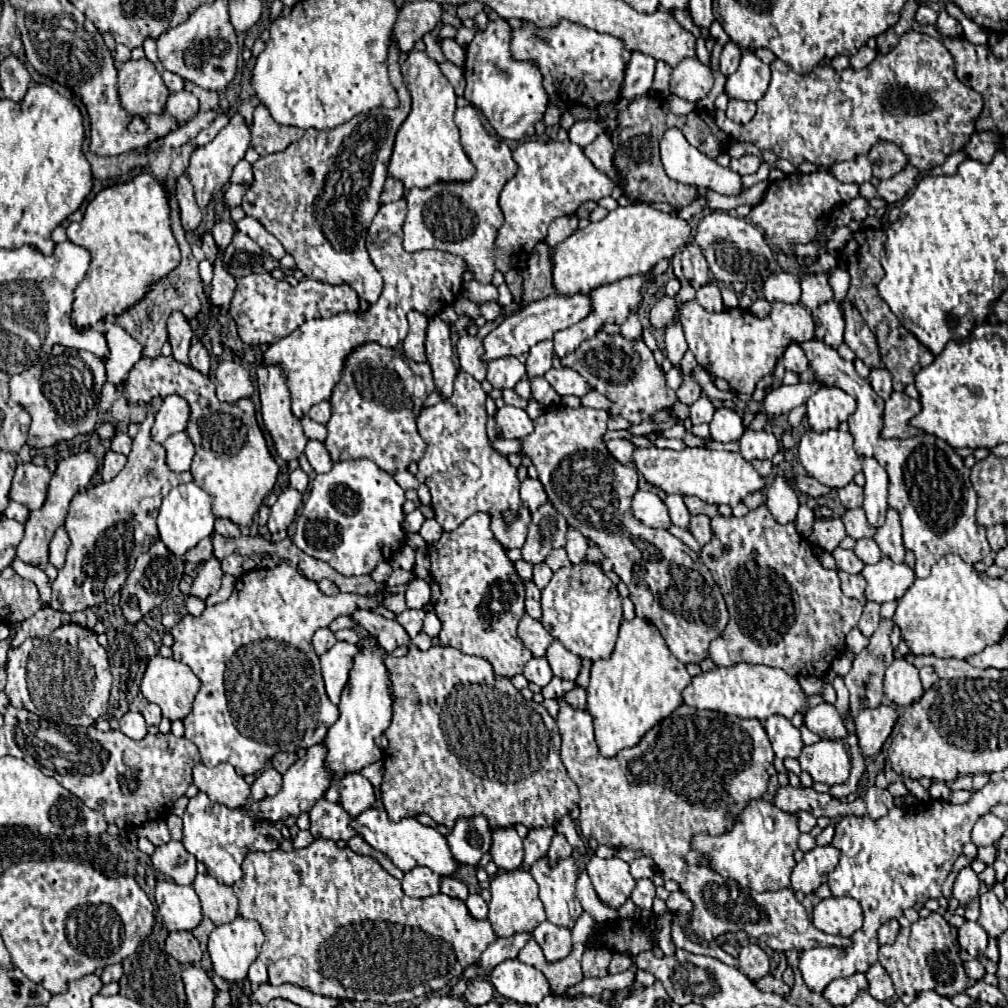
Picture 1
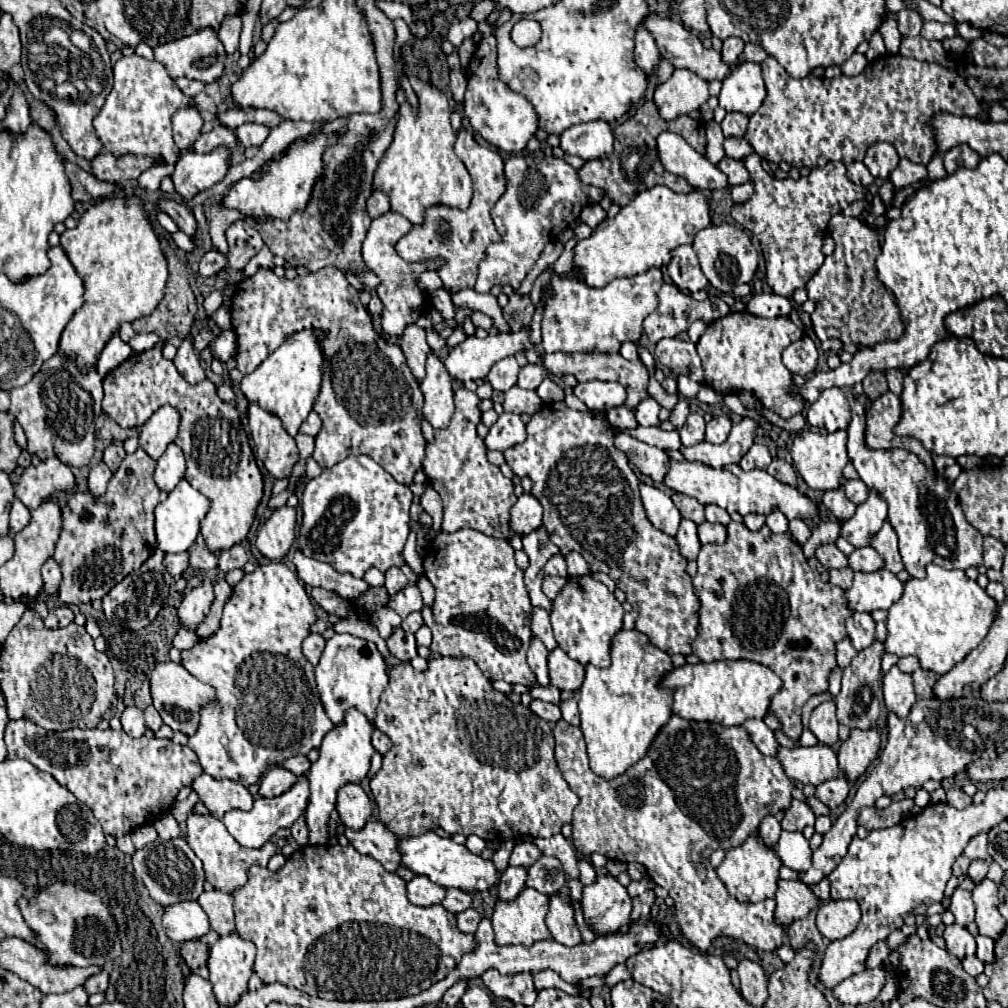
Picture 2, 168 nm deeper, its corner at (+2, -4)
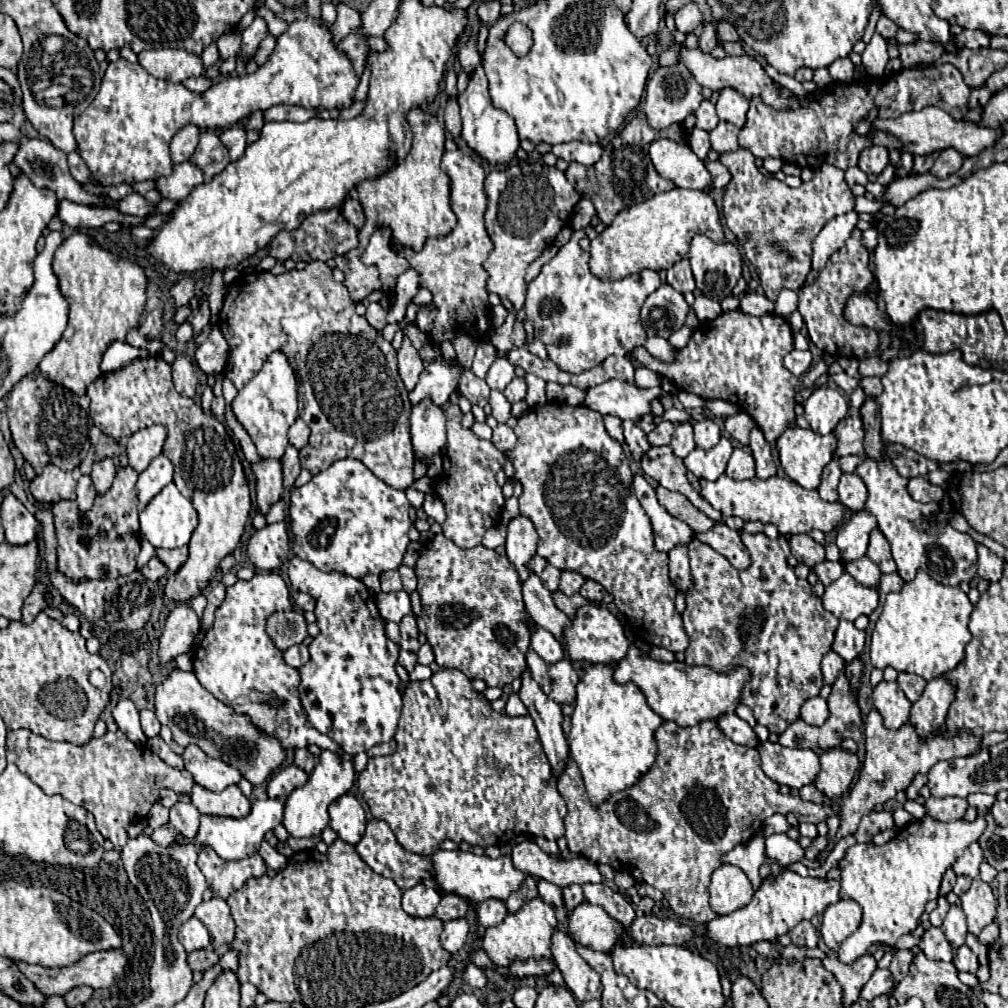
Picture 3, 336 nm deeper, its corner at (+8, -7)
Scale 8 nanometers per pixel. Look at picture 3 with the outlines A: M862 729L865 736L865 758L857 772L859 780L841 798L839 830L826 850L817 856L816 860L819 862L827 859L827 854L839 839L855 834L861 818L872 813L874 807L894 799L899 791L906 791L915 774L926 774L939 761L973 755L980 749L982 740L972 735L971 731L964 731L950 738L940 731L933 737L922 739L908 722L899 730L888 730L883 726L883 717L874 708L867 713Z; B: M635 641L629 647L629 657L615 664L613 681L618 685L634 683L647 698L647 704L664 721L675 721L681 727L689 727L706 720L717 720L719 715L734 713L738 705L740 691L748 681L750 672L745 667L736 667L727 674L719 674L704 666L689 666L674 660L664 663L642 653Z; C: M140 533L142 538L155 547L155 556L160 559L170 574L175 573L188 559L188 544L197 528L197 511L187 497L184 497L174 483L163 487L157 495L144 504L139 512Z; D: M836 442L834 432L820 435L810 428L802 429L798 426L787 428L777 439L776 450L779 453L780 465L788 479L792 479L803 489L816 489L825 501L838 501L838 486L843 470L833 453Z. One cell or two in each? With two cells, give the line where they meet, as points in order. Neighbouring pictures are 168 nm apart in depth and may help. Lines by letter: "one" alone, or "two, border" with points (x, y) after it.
A: one
B: one
C: two, border (187, 546), (171, 548), (156, 548)
D: two, border (833, 455), (822, 469), (816, 489)

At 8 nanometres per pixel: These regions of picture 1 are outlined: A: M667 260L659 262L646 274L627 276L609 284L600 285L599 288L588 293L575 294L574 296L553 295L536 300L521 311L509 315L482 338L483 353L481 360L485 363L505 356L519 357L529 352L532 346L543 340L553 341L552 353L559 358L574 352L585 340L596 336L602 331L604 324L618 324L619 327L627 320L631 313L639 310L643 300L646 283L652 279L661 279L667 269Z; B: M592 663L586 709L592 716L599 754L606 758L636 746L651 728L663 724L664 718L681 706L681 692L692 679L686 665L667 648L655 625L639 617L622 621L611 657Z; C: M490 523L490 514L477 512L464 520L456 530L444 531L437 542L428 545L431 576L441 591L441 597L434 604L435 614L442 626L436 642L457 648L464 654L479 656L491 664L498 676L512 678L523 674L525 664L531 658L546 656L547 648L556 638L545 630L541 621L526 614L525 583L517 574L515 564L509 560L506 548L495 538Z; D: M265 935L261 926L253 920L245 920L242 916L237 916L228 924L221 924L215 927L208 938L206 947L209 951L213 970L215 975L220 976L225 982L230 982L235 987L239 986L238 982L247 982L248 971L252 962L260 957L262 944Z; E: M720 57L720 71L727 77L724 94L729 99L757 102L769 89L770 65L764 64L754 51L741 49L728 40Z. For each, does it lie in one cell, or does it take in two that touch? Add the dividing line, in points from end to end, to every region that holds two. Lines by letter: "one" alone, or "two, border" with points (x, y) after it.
A: two, border (586, 293), (590, 301), (590, 310), (577, 323), (559, 329), (552, 336), (552, 339)
B: one
C: two, border (525, 613), (517, 624), (517, 634), (524, 647), (534, 656)
D: one
E: two, border (742, 49), (739, 63), (728, 77)

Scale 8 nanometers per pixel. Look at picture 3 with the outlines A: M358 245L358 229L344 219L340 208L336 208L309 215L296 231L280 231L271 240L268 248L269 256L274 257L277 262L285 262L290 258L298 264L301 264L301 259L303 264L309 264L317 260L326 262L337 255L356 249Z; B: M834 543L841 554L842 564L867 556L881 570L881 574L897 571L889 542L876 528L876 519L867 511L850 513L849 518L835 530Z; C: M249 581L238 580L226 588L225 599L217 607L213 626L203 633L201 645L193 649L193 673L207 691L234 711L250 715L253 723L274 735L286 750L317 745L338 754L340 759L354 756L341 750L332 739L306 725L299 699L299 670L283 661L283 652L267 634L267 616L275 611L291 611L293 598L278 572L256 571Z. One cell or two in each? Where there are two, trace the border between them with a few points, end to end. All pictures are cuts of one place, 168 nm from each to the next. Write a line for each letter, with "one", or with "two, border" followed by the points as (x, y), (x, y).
A: one
B: two, border (876, 528), (869, 534), (866, 555)
C: one

